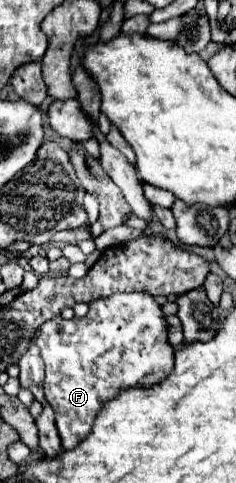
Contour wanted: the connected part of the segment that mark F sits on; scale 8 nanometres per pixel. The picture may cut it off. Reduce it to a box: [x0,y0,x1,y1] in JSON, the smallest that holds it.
[36,292,174,450]

